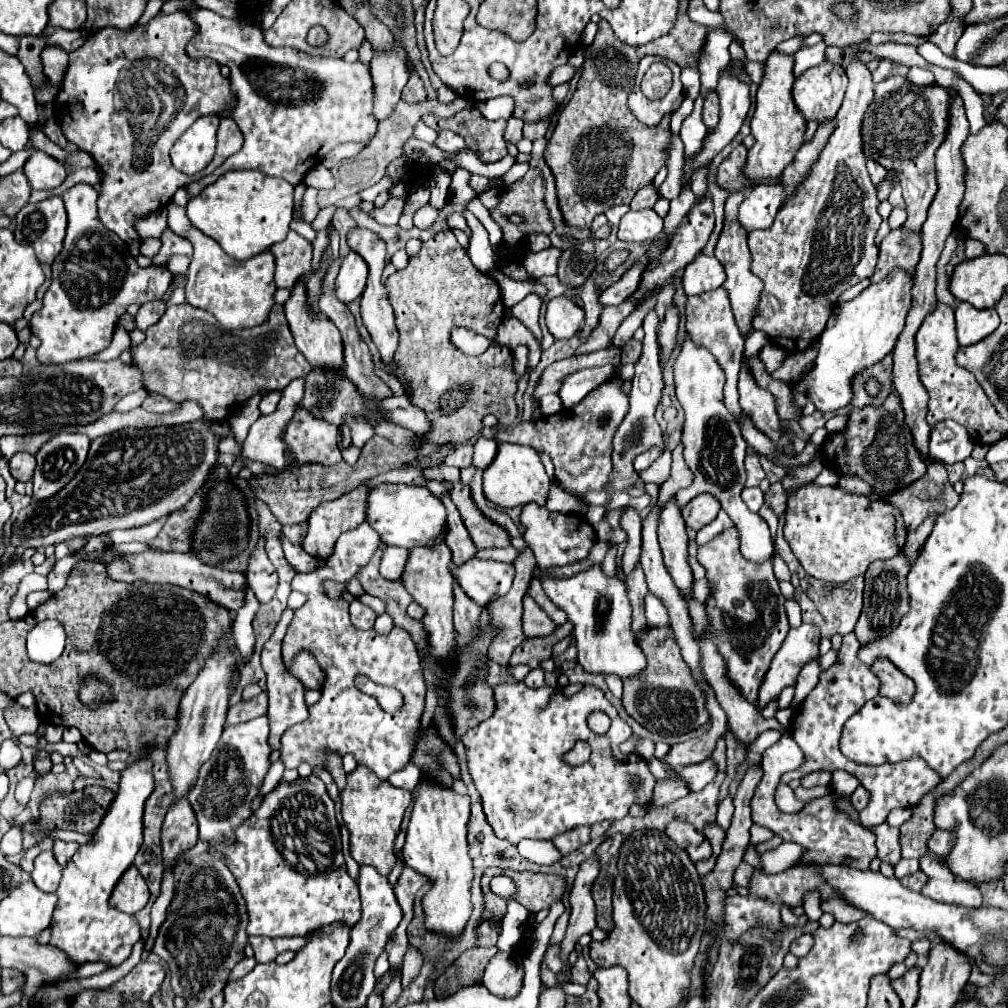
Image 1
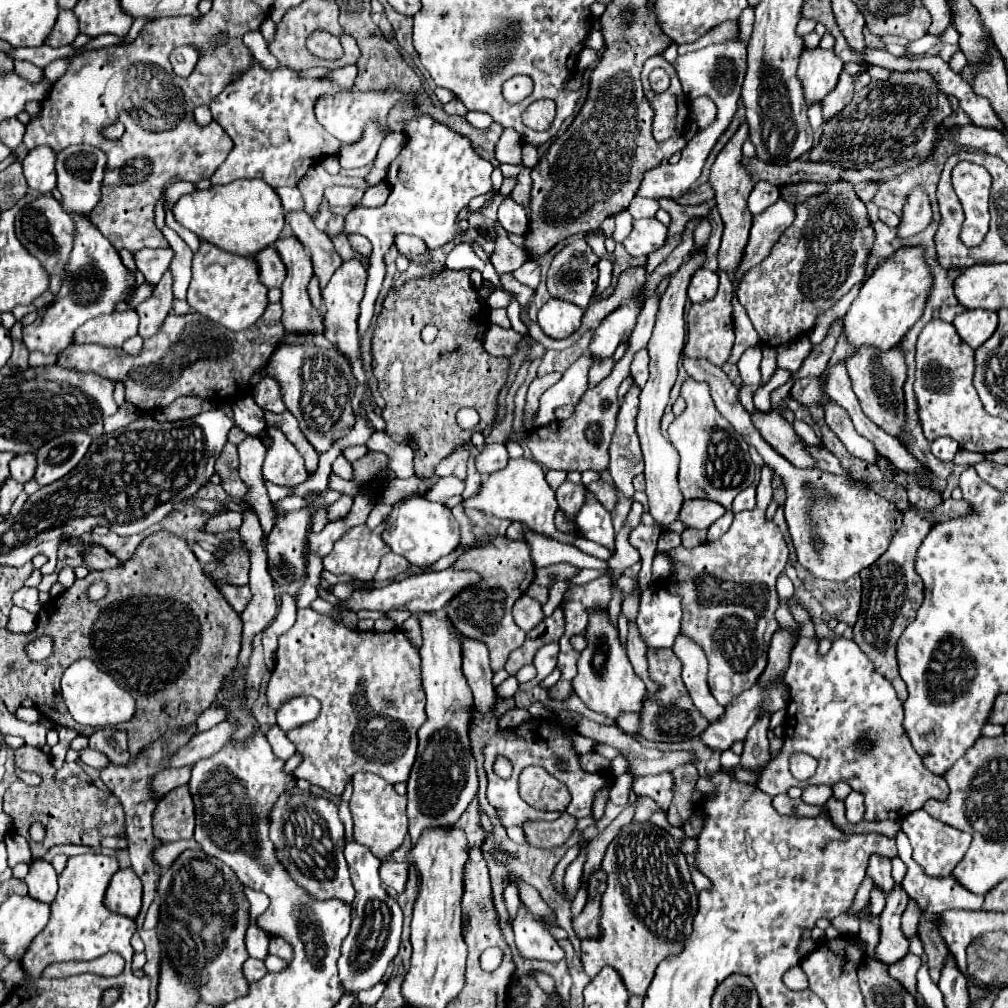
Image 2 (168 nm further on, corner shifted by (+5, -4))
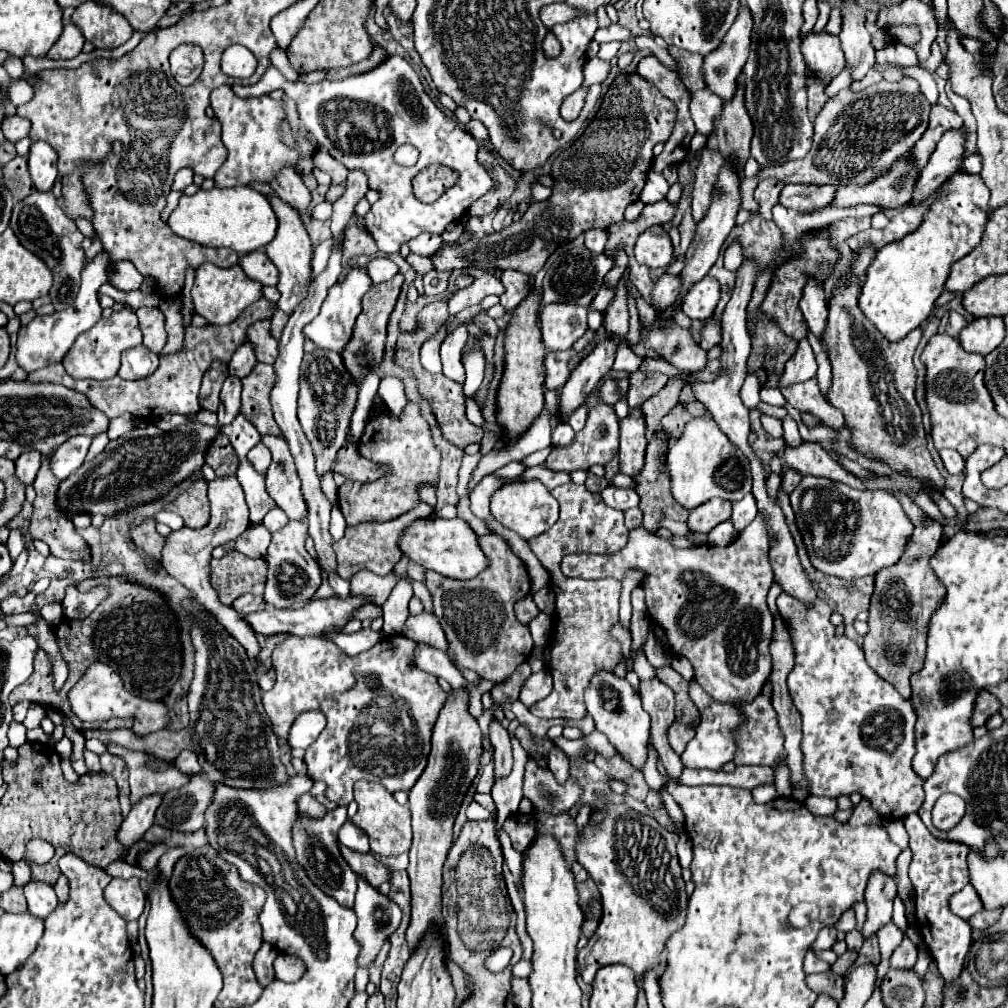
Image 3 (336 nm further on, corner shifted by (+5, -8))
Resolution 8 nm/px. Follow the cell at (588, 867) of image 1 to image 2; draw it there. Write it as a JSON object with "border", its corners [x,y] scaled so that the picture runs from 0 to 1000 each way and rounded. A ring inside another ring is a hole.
{"border":[[[624,799],[600,824],[596,824],[584,838],[582,842],[582,856],[580,856],[580,862],[578,862],[578,868],[584,872],[592,862],[594,862],[594,856],[600,848],[600,842],[604,838],[604,834],[608,834],[608,830],[614,826],[614,822],[618,818],[622,818],[626,813],[628,813],[628,807],[630,807],[630,799]]]}

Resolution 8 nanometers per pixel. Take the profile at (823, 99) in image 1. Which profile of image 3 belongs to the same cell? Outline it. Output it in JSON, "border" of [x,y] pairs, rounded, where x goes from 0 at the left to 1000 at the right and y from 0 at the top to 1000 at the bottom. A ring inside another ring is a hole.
{"border":[[[801,33],[797,37],[795,53],[805,74],[816,84],[826,80],[836,70],[838,61],[830,37],[824,37],[820,33]]]}

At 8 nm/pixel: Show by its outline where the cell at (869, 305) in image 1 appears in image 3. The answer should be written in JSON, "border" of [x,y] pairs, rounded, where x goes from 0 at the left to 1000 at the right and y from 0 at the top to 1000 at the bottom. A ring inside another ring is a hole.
{"border":[[[949,170],[936,184],[932,199],[922,207],[914,225],[908,231],[902,231],[900,235],[896,235],[894,239],[878,243],[870,251],[868,259],[864,261],[864,265],[860,267],[860,273],[858,273],[858,281],[856,281],[856,287],[852,293],[852,307],[880,338],[894,338],[902,328],[910,326],[922,314],[922,311],[926,309],[928,297],[936,289],[943,261],[957,255],[971,243],[975,229],[977,229],[979,215],[981,215],[981,188],[979,188],[977,180],[973,178],[973,174]]]}

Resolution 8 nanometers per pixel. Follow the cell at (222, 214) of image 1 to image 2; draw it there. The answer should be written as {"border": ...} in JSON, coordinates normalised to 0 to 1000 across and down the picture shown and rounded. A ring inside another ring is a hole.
{"border":[[[239,178],[227,184],[186,191],[172,203],[172,213],[176,221],[191,229],[197,237],[235,253],[253,253],[271,243],[283,223],[279,197],[273,188],[257,178]]]}

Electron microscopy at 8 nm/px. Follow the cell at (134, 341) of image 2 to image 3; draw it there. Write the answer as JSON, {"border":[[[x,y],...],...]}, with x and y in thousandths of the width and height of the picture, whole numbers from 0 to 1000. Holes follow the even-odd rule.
{"border":[[[136,342],[134,346],[128,346],[120,354],[120,366],[118,374],[120,376],[142,376],[148,374],[158,362],[158,354],[148,348],[144,342]]]}

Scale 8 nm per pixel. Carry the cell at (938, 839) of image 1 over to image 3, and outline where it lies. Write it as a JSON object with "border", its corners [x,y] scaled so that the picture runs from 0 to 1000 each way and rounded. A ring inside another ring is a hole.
{"border":[[[904,807],[896,816],[902,826],[902,840],[906,844],[902,870],[908,880],[908,898],[910,898],[910,914],[914,920],[914,928],[924,943],[924,949],[932,959],[934,969],[938,971],[938,975],[945,975],[947,971],[951,971],[955,963],[955,955],[963,938],[963,920],[959,914],[947,910],[941,904],[939,894],[945,886],[949,886],[961,876],[957,848],[963,842],[947,834],[936,834],[926,830],[910,807]]]}

